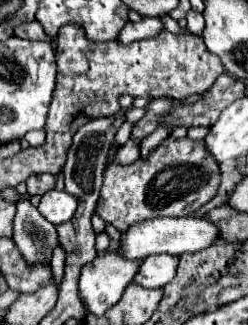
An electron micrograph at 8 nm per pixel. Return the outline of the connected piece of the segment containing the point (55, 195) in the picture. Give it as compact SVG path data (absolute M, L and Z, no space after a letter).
M49 190L41 196L39 212L51 222L51 224L63 224L67 222L77 210L77 198L65 190Z

